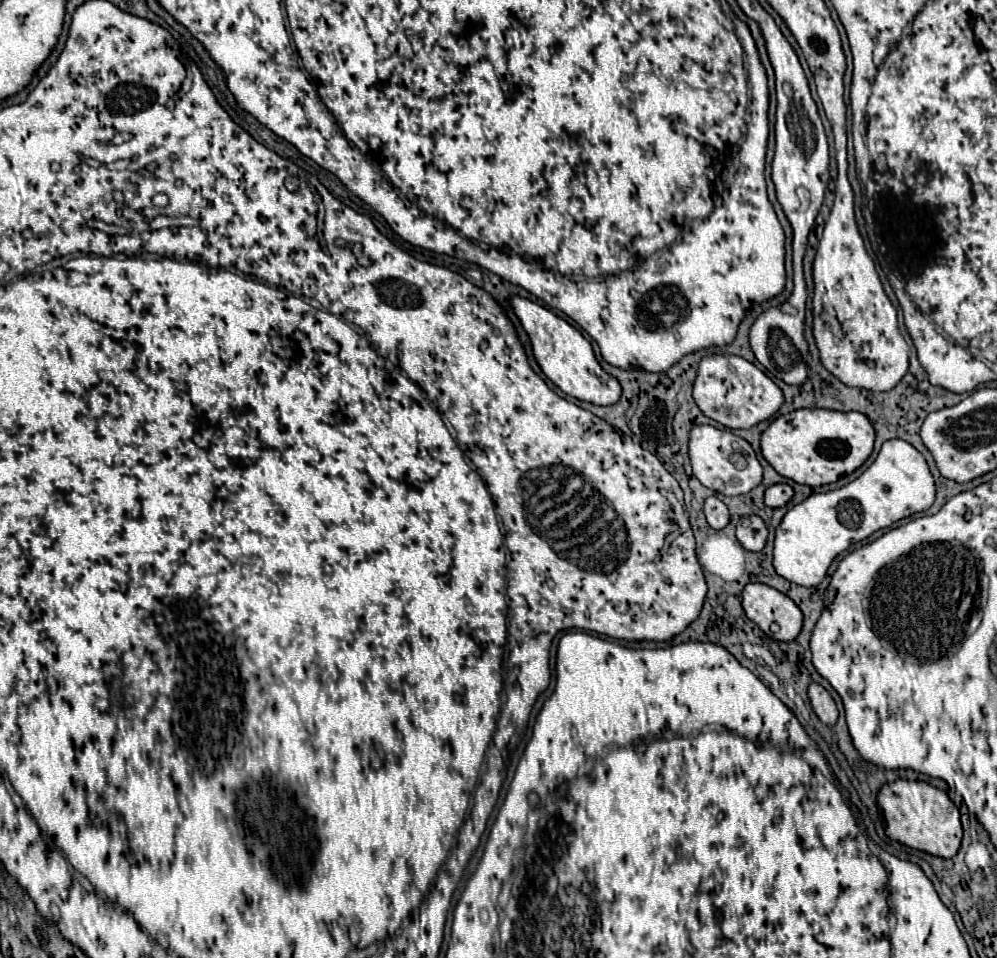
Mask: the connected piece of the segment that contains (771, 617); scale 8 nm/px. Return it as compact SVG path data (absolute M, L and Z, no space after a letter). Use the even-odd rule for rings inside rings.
M746 584L742 590L742 608L774 640L790 642L802 628L800 608L786 594L766 584ZM770 624L778 624L778 630L772 632Z

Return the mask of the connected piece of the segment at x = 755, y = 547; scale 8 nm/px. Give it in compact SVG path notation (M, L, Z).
M760 516L740 518L740 522L736 526L736 538L744 550L760 552L766 544L766 536L768 536L768 530Z

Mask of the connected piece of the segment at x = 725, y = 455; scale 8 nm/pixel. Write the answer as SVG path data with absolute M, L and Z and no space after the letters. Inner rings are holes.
M694 426L690 430L690 442L688 442L688 456L690 456L690 464L692 464L692 474L710 490L724 494L724 496L740 496L750 492L752 488L756 488L762 480L762 466L756 460L756 454L752 450L752 446L734 436L728 430L720 430L716 426ZM732 454L742 454L746 460L746 468L738 470L732 462L730 456Z

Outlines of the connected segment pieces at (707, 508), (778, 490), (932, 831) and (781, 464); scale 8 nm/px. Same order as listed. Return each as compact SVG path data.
M716 496L706 498L706 502L704 502L704 516L706 516L708 524L710 524L714 530L722 530L722 528L728 524L728 520L730 520L728 508L726 508Z
M774 484L770 488L766 488L764 494L764 504L770 508L782 508L790 498L792 498L792 488L788 484Z
M896 780L892 784L884 784L876 796L876 802L886 820L886 836L906 844L914 850L928 852L938 858L956 856L962 842L962 826L960 812L946 792L930 786L928 782L910 782Z
M802 408L778 416L762 432L762 456L784 478L806 486L824 486L860 468L874 448L874 428L860 412L836 412L824 408Z

